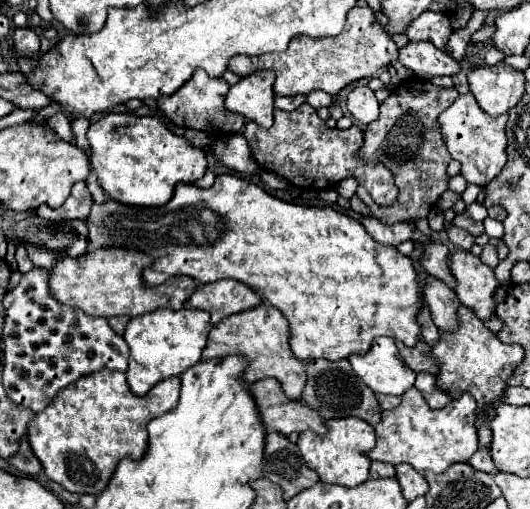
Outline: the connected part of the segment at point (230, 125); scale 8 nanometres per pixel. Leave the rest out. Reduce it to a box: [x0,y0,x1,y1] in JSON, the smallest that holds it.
[156,68,246,134]

